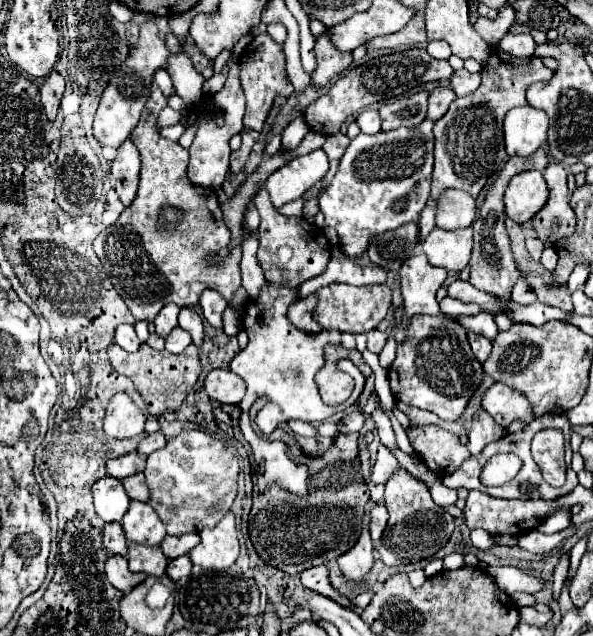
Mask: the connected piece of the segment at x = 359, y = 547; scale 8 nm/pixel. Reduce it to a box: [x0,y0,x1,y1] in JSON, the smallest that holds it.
[338,517,374,581]

